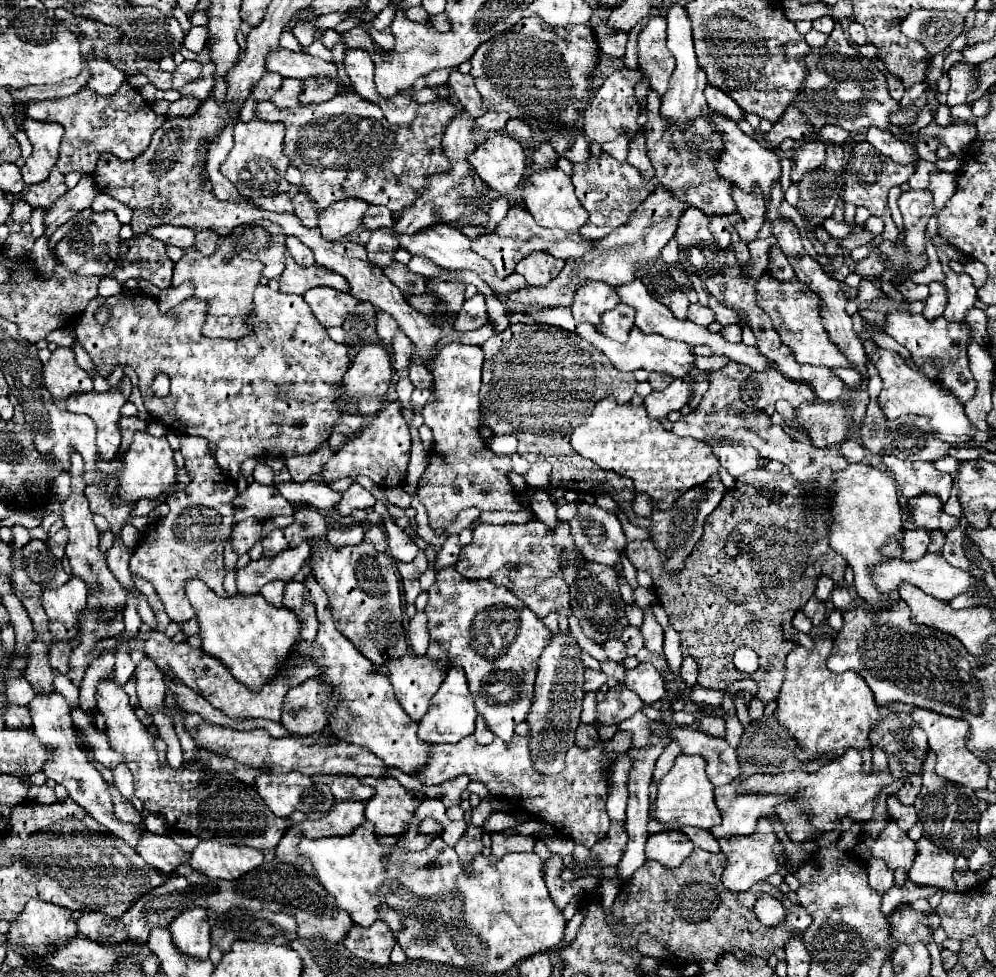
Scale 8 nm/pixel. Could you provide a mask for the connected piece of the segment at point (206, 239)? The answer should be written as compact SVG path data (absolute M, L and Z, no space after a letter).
M200 231L196 235L196 249L204 255L212 255L214 249L216 249L216 241L220 239L220 235L216 231Z

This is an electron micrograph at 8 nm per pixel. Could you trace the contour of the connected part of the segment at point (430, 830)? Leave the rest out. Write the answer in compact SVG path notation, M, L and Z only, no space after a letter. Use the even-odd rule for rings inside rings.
M432 818L424 819L420 824L420 833L423 834L436 834L439 835L443 832L443 825Z

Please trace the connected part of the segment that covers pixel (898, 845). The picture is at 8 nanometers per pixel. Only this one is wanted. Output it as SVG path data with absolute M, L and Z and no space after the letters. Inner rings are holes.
M894 819L885 822L884 831L878 837L862 835L862 839L874 857L886 861L890 871L908 871L916 857L916 843L898 827Z

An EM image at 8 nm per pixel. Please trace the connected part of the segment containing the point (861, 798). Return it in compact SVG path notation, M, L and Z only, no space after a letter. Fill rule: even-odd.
M848 749L842 757L826 763L824 767L820 767L816 773L806 773L802 769L796 769L796 771L788 771L788 773L780 773L780 775L752 775L750 779L746 779L740 787L740 793L796 793L798 799L794 799L800 807L808 807L812 809L812 823L818 831L822 833L828 833L828 831L840 831L840 819L842 817L850 817L854 821L870 821L872 819L872 813L874 813L874 803L880 795L880 791L888 785L894 783L894 775L890 769L884 769L884 771L870 771L870 773L864 773L862 771L862 757L858 753L858 749Z

